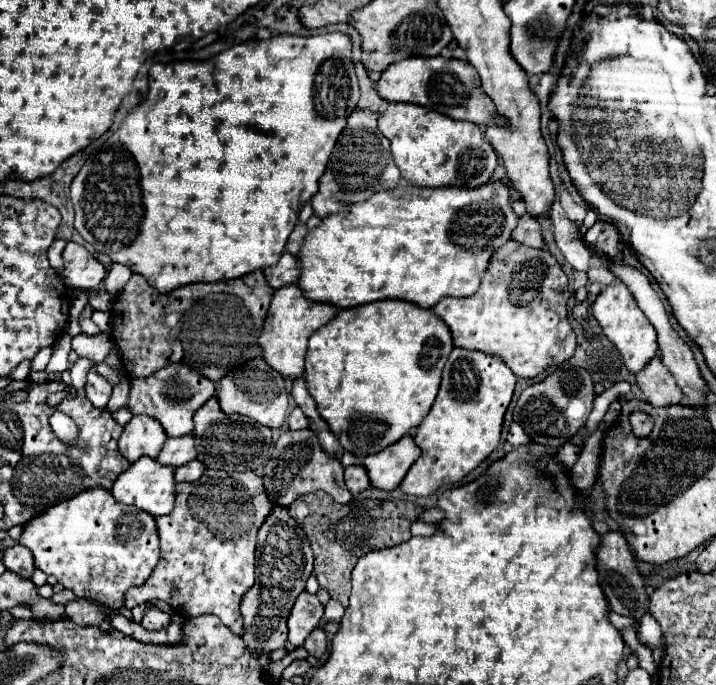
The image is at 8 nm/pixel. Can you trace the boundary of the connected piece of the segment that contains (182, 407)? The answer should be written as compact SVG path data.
M168 365L146 379L130 379L130 403L128 409L136 413L150 415L162 423L170 437L188 435L194 431L194 413L216 393L216 387L206 377L184 365Z

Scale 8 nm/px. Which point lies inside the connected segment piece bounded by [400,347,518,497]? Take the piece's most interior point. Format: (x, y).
(463, 427)

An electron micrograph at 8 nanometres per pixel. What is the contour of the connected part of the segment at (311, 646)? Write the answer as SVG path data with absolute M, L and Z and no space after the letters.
M316 627L304 641L304 649L308 651L308 655L314 655L316 659L322 657L326 653L326 631Z

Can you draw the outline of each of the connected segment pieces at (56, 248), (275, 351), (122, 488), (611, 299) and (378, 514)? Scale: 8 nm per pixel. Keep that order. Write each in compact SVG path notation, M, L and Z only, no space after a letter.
M56 239L50 249L48 249L48 259L50 259L50 265L60 273L62 271L62 251L66 247L66 241L62 239Z
M296 283L276 289L268 317L264 321L264 331L258 339L258 345L262 347L262 357L272 369L282 373L284 377L292 377L292 379L300 377L304 373L304 359L306 359L310 335L322 325L326 325L336 313L338 309L334 305L306 299Z
M140 457L136 463L130 465L128 471L118 475L118 479L112 487L112 495L120 503L136 505L142 511L148 511L148 513L158 517L158 515L166 515L174 509L176 485L178 483L174 479L174 469L172 467L164 467L162 463L156 463L156 459L152 459L152 457Z
M620 281L614 283L614 285L604 287L602 293L596 297L596 301L592 305L592 313L594 313L594 319L600 323L602 333L620 351L628 373L636 375L638 371L642 371L642 367L656 355L658 343L656 343L654 327L648 323L648 319L644 317L644 313L636 305L636 301L634 301L632 293L628 291L628 287L624 283L620 283Z
M324 491L304 495L290 505L294 511L298 505L306 505L306 515L300 519L306 535L312 541L314 551L314 573L318 575L320 587L328 589L330 597L348 607L350 595L350 573L352 567L370 551L394 547L410 537L410 525L422 513L422 507L408 501L378 501L378 499L352 499L352 503L340 505Z

